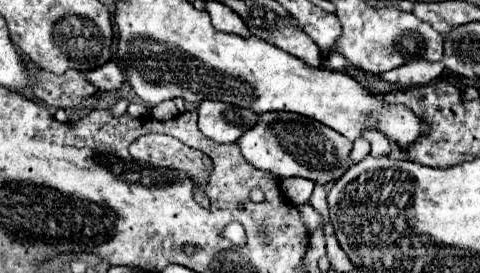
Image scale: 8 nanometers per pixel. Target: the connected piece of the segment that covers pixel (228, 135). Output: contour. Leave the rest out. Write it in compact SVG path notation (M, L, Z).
M205 100L199 104L199 130L221 144L237 142L247 130L251 130L259 122L257 112L249 112L247 108L239 108L225 102Z

